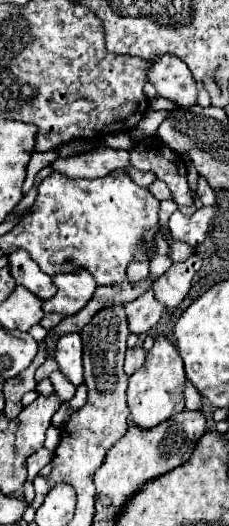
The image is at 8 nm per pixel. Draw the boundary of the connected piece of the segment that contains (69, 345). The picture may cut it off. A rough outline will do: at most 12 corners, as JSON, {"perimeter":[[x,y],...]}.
{"perimeter":[[62,334],[56,344],[60,372],[82,384],[80,334]]}

